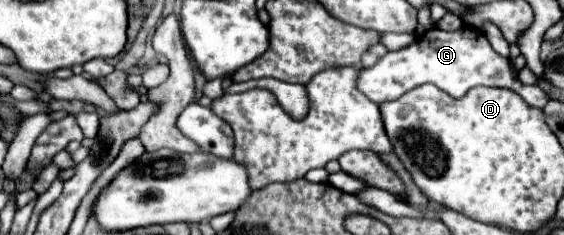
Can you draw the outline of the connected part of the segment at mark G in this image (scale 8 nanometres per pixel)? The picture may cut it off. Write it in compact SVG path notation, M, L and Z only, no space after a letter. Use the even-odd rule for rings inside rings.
M462 27L458 31L442 31L442 29L430 29L426 31L416 43L400 49L400 51L390 51L386 53L374 67L362 69L358 77L358 89L372 99L374 103L386 103L394 101L406 91L432 83L446 91L450 97L464 97L472 87L486 85L486 87L504 87L504 89L514 89L528 105L544 109L548 103L548 95L536 87L536 85L524 85L512 77L510 63L506 57L498 55L490 41L484 37L482 31L472 29L472 27Z

